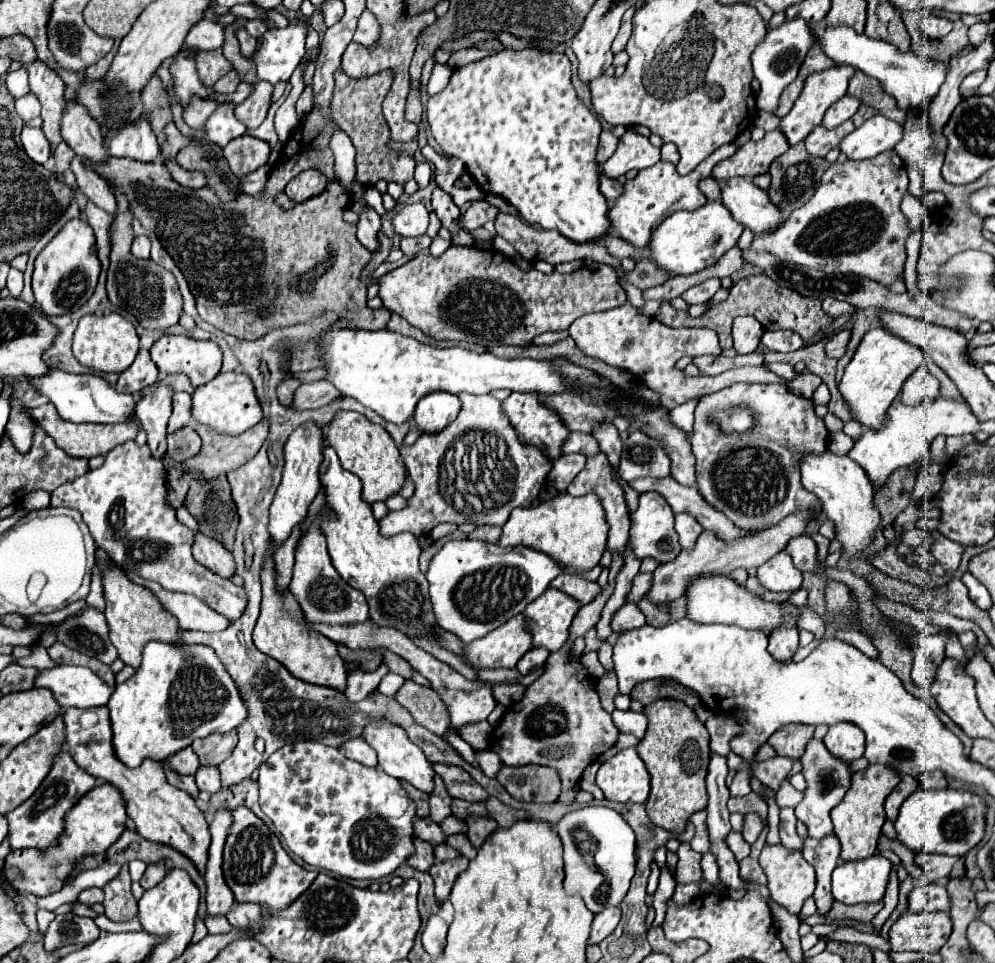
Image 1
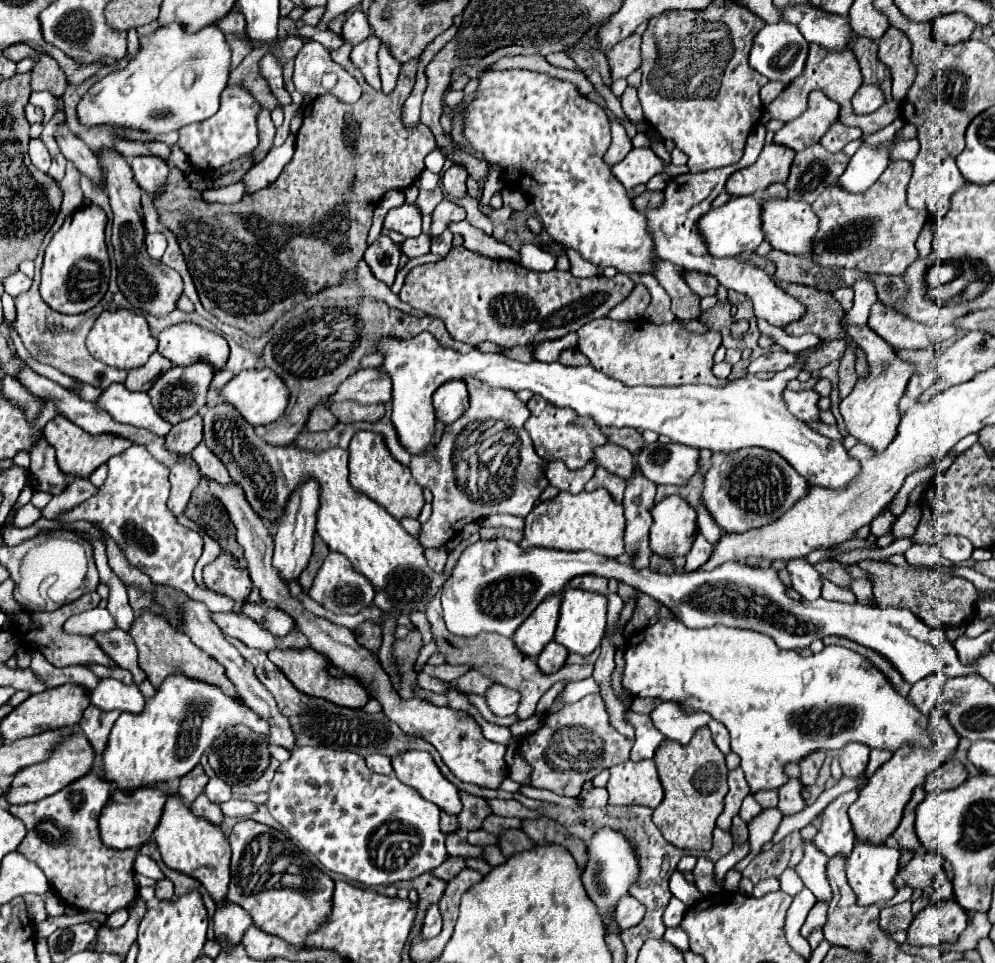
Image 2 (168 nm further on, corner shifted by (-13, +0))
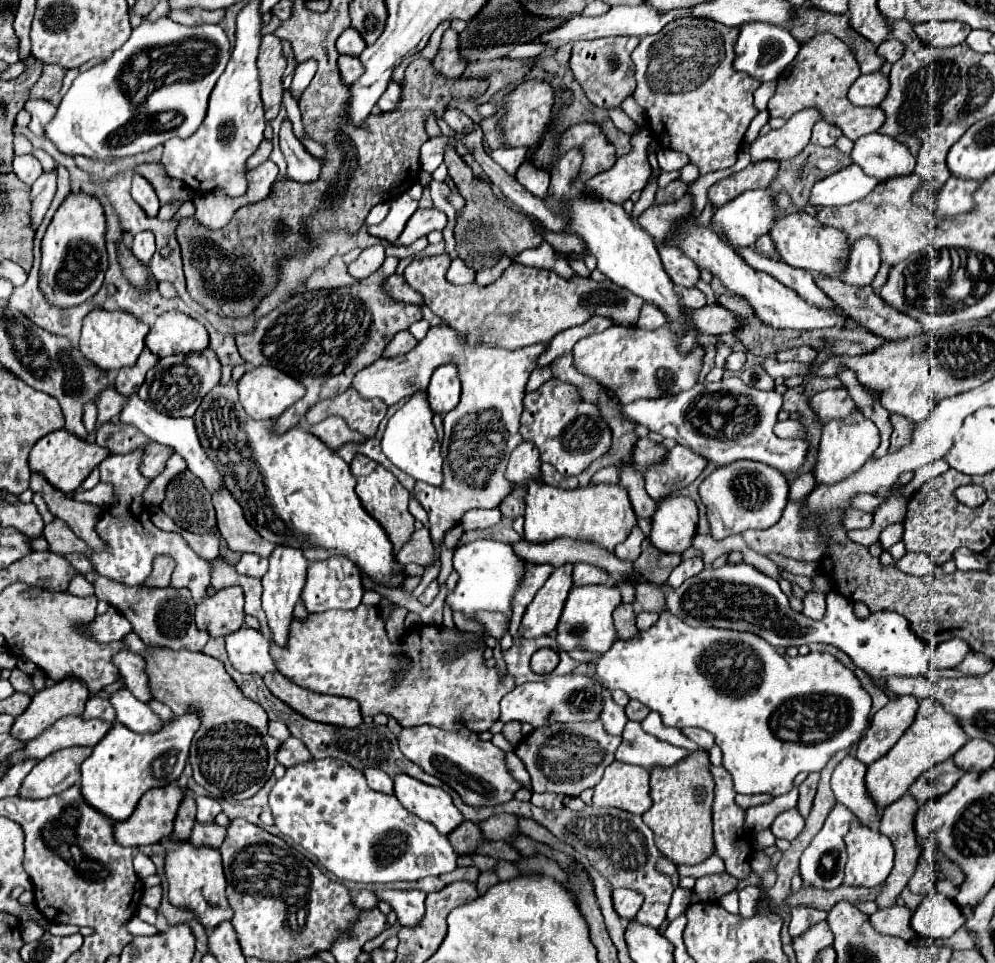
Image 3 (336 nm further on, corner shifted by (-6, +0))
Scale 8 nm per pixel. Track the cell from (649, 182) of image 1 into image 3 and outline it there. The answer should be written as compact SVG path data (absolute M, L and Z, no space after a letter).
M745 143L743 149L741 149L739 155L737 155L737 163L735 163L733 167L721 169L721 171L715 171L715 173L707 173L707 175L701 175L699 179L695 179L695 181L687 187L687 193L689 193L691 199L693 199L691 217L681 219L681 221L677 223L675 231L671 233L671 237L669 237L665 243L667 243L667 245L673 245L673 247L677 247L677 249L681 249L699 269L707 269L713 277L717 277L717 279L725 285L727 291L731 291L731 293L735 293L735 295L747 299L749 305L751 305L753 311L755 311L755 317L757 317L763 325L769 325L769 327L773 327L773 329L799 329L799 331L809 331L809 329L817 329L817 327L851 327L851 321L843 315L843 311L835 309L833 313L829 313L829 311L821 311L821 309L817 309L817 307L805 303L805 299L801 299L793 289L785 287L783 283L779 283L779 281L773 279L771 275L749 267L747 261L745 261L733 247L729 247L727 243L723 243L709 227L703 227L703 225L697 223L697 217L701 215L701 211L703 211L703 207L705 207L705 203L707 203L707 189L709 189L713 183L717 183L717 181L721 181L721 179L725 179L725 177L729 177L729 175L733 175L733 173L745 169L749 163L751 163L749 143Z

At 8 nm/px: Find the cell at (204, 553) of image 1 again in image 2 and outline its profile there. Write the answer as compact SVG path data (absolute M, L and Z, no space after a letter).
M222 553L216 561L204 567L204 583L208 589L236 601L236 609L232 611L240 613L240 607L244 605L244 601L252 591L252 581L248 571L236 569L234 563L236 563L234 557Z

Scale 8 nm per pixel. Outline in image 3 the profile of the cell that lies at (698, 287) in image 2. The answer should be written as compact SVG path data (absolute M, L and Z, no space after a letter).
M659 243L659 257L661 257L661 263L663 263L667 275L675 283L675 287L695 287L697 285L697 281L701 277L699 269L681 251L677 251L671 245Z

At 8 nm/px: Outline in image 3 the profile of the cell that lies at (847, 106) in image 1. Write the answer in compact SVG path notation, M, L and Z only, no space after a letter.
M881 71L877 73L869 73L869 75L861 75L849 89L849 99L857 105L857 107L865 107L865 105L879 105L885 95L889 91L889 81L887 77L881 75Z

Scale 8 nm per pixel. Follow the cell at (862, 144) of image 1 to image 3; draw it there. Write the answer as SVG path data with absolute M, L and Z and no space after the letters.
M851 163L835 175L829 175L815 183L809 205L813 207L839 207L863 199L879 181L865 175L859 165Z

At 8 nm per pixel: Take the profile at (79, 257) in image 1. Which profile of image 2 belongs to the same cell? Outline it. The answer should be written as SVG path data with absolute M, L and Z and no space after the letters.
M84 205L66 217L46 247L42 267L42 299L56 311L76 315L92 309L108 291L110 257L104 241L106 213L98 205Z

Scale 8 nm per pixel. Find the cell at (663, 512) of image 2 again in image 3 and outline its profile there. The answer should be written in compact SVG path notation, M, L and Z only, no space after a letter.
M667 497L657 505L649 541L663 553L683 553L697 531L697 505L689 497Z

